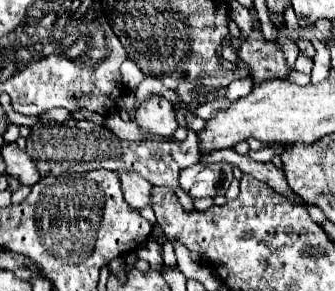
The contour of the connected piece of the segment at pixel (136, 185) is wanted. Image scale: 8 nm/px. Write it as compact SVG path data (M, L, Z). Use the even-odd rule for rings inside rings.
M117 171L119 179L121 179L121 191L125 201L133 207L133 209L141 209L149 205L149 191L151 191L151 183L145 181L139 173L135 171Z

